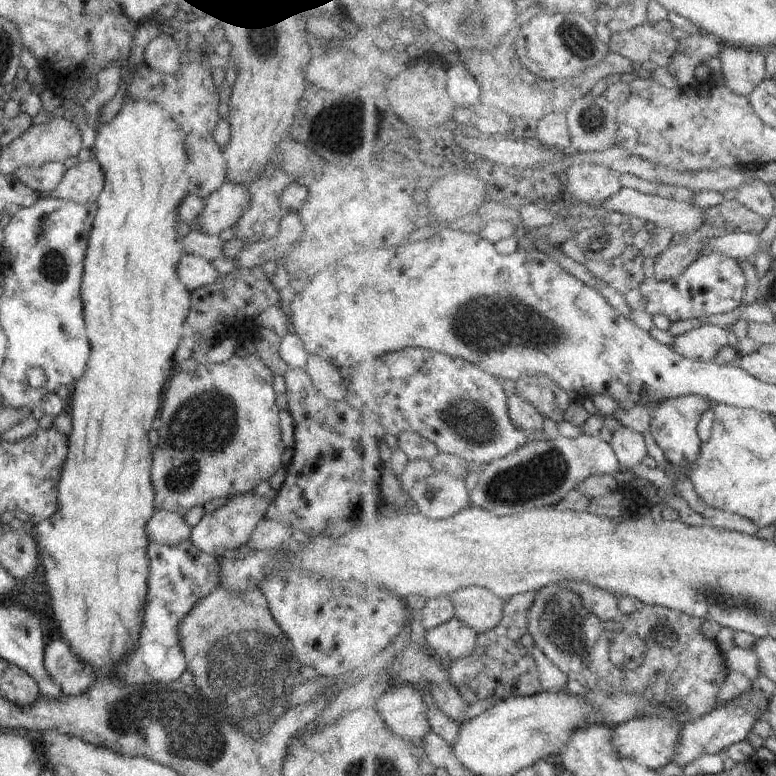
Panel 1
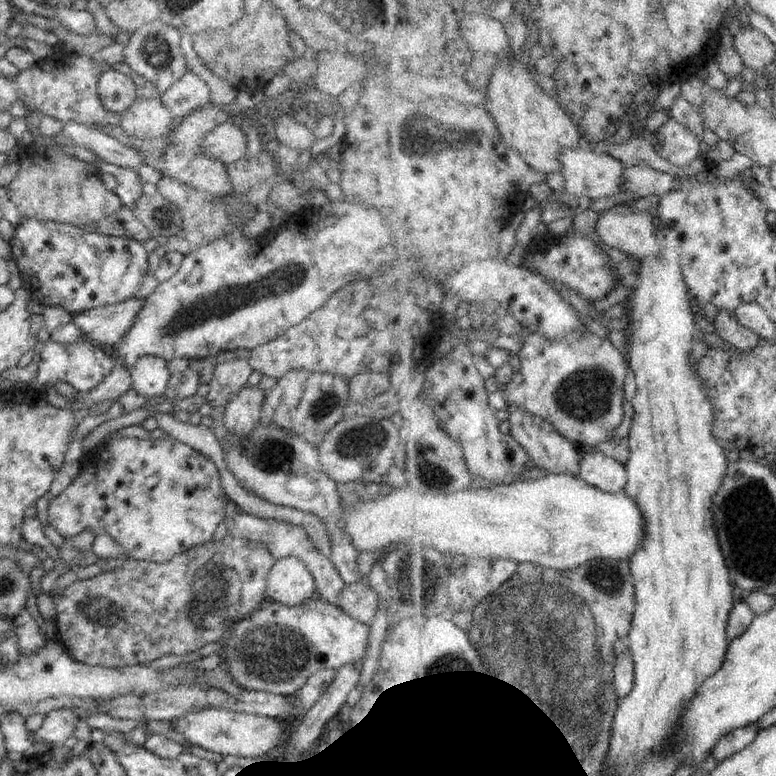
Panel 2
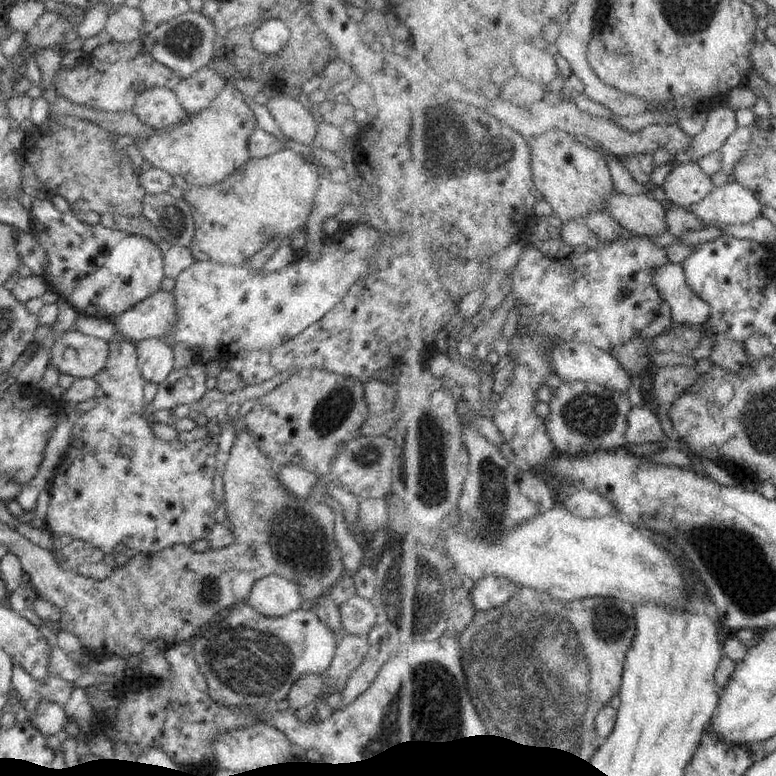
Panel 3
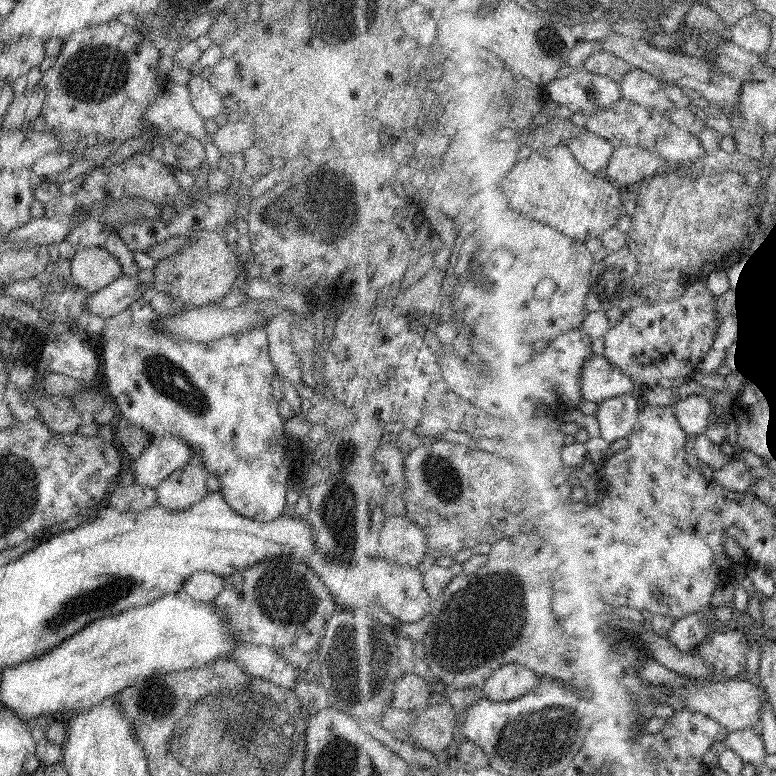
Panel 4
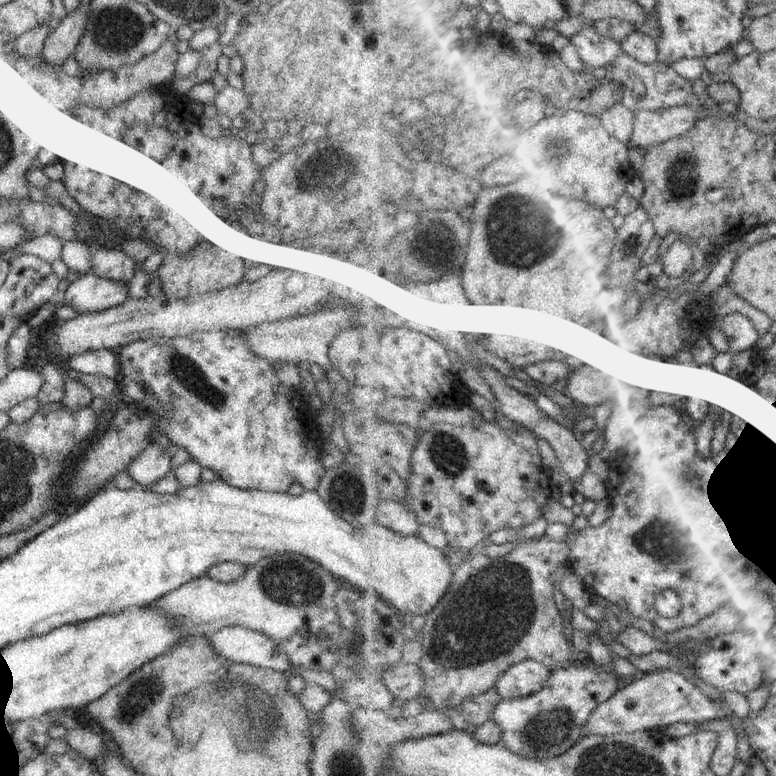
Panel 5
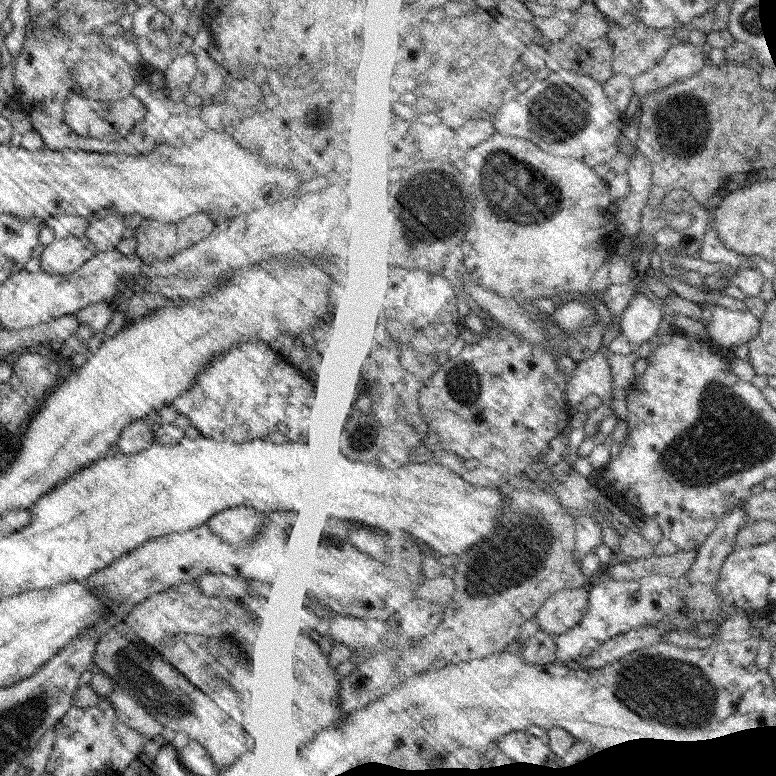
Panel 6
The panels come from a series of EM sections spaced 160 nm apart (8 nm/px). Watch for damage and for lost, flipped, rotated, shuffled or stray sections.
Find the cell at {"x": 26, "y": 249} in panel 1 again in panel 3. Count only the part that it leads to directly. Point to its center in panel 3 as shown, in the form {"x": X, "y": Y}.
{"x": 739, "y": 278}

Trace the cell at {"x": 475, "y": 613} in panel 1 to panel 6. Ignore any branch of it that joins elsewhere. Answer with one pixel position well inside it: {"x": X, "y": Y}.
{"x": 562, "y": 612}

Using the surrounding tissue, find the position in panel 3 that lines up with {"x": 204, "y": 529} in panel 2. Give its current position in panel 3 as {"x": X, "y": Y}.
{"x": 200, "y": 527}

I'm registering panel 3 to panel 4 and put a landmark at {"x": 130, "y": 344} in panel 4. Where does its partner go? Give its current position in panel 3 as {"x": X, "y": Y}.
{"x": 647, "y": 277}

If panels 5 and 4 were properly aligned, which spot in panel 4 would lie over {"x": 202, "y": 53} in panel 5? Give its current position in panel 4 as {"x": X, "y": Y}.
{"x": 184, "y": 94}

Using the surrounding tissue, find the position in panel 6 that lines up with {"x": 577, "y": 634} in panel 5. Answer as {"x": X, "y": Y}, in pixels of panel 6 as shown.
{"x": 607, "y": 549}

